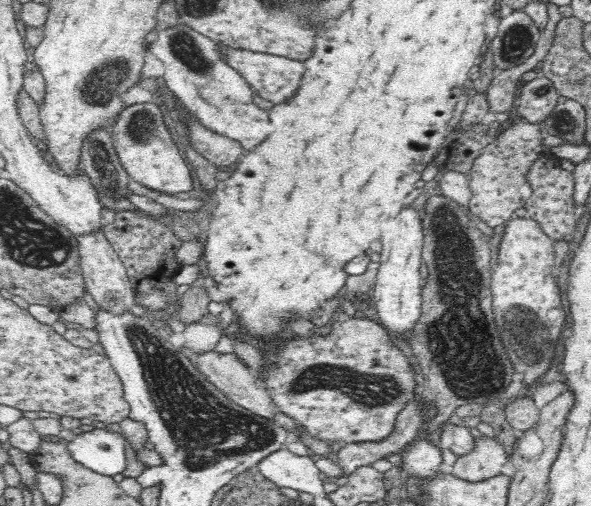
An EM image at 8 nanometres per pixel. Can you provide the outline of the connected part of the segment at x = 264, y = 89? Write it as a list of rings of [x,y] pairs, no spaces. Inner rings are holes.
[[[220,43],[218,47],[220,47],[220,57],[245,79],[252,92],[257,92],[263,99],[279,105],[287,103],[299,91],[305,72],[304,62],[264,52],[235,49]]]

